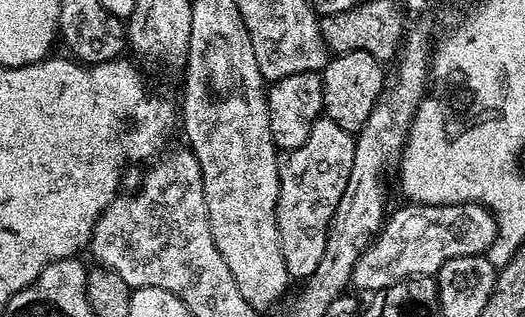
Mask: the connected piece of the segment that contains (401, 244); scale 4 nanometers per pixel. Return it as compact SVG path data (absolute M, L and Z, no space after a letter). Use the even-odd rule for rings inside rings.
M466 202L463 206L422 206L420 204L404 204L397 211L388 215L379 233L362 249L359 260L353 265L352 285L358 291L376 292L394 286L407 278L433 276L440 266L447 264L455 256L471 256L485 254L493 241L497 239L497 219L490 210L477 206L474 202Z

